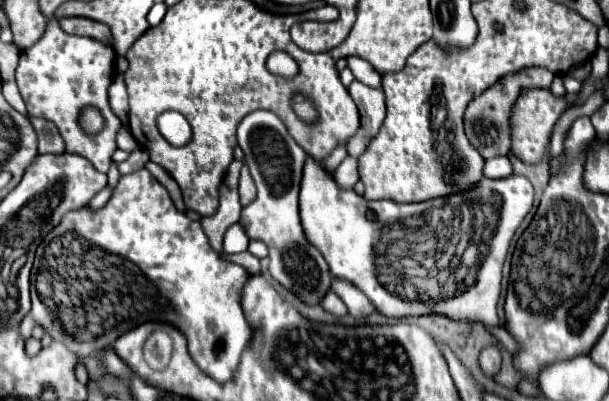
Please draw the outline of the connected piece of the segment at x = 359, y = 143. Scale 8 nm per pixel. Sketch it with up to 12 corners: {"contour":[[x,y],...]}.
{"contour":[[357,81],[349,95],[361,125],[349,139],[349,155],[359,157],[383,125],[385,95]]}

